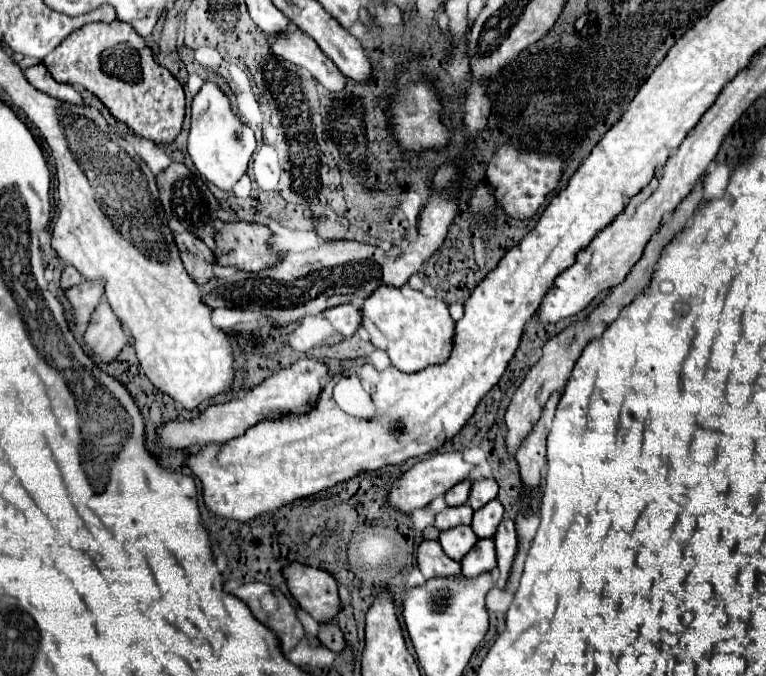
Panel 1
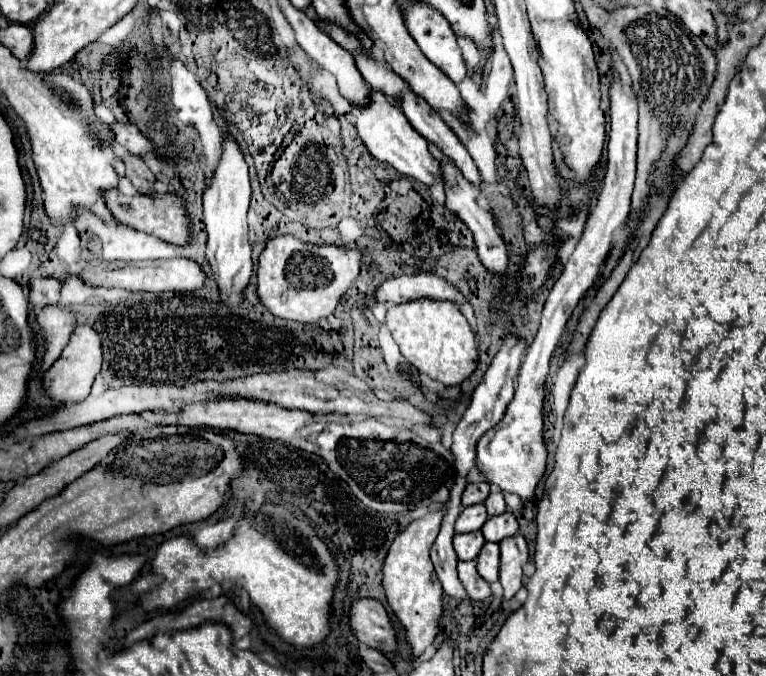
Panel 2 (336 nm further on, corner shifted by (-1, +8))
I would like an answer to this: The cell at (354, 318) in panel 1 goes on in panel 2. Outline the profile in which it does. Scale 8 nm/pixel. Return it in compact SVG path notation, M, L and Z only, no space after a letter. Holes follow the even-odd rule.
M431 272L403 274L399 278L391 278L375 290L375 300L385 302L393 300L397 304L411 302L419 298L435 298L435 300L451 300L455 302L461 292L441 276Z

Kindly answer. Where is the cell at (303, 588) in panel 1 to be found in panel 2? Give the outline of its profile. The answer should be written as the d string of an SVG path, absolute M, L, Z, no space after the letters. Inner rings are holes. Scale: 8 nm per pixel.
M371 598L353 602L351 626L359 642L377 648L379 652L385 654L397 650L397 630L381 602Z

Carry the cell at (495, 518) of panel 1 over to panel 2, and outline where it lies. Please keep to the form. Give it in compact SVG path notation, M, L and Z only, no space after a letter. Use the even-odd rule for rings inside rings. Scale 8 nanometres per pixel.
M507 510L505 514L489 518L485 522L485 528L481 528L487 542L501 542L501 540L511 538L513 534L517 534L517 530L519 530L519 524L517 524L511 510Z

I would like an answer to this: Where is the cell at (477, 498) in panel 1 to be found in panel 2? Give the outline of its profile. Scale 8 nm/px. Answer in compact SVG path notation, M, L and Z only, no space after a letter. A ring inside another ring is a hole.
M501 490L491 492L491 494L489 494L489 498L485 500L485 506L487 506L489 516L497 516L497 514L505 512L505 510L507 510L507 506L505 506L505 500L503 500L503 492L501 492Z

